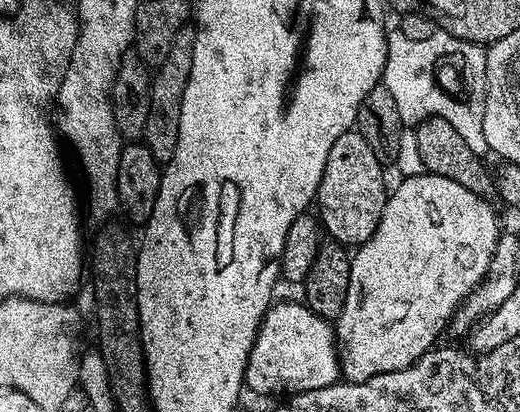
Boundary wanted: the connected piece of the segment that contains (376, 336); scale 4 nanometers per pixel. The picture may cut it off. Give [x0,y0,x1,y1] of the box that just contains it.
[335,173,503,383]

